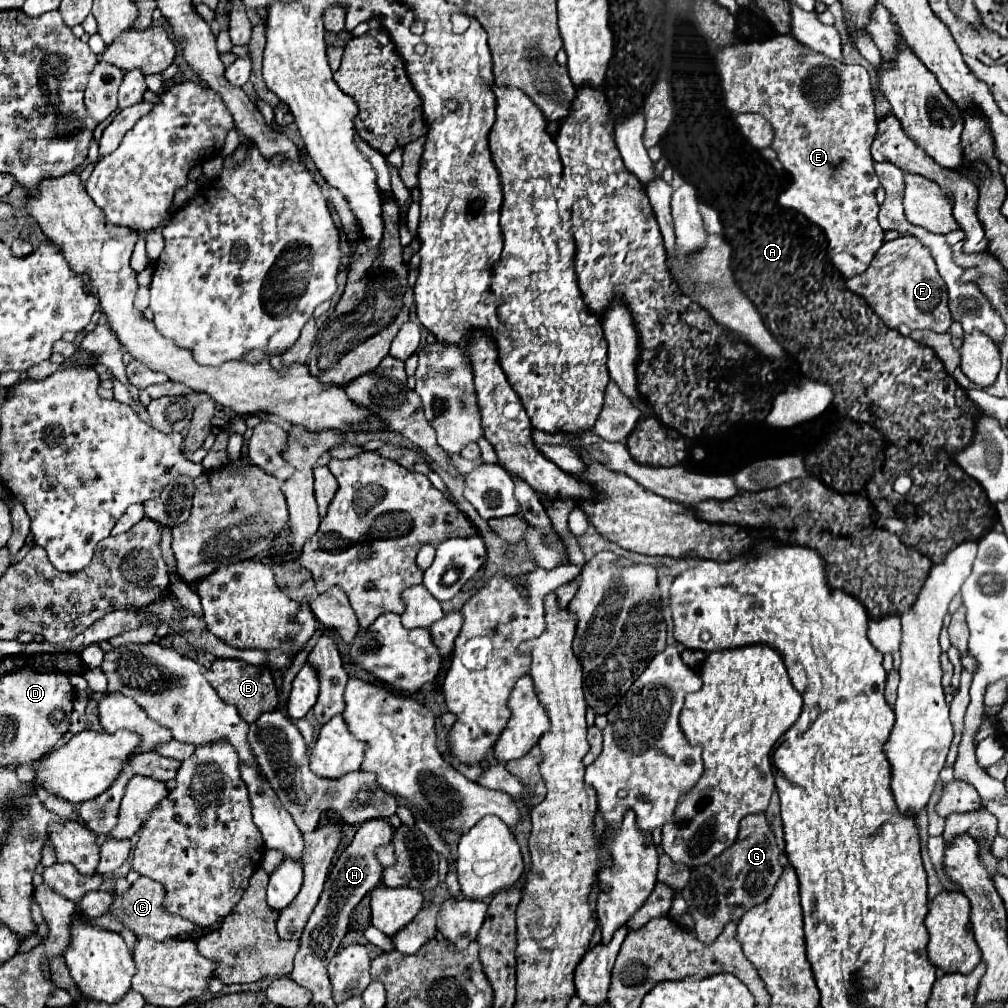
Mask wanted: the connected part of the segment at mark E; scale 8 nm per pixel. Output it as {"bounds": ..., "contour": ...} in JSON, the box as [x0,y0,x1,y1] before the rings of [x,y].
{"bounds":[715,35,883,265],"contour":[[[777,35],[763,43],[735,43],[717,51],[715,63],[725,93],[725,105],[733,113],[759,113],[775,131],[771,149],[777,153],[779,163],[791,173],[791,185],[779,195],[779,203],[819,225],[825,231],[829,253],[845,251],[869,265],[883,245],[883,229],[877,221],[879,205],[875,201],[879,179],[869,153],[877,133],[877,117],[867,69],[815,53],[791,35]]]}

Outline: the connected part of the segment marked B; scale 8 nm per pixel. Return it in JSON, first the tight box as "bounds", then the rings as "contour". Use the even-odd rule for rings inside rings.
{"bounds":[207,659,279,723],"contour":[[[215,659],[207,671],[207,681],[213,685],[217,695],[221,695],[221,699],[237,707],[241,719],[245,719],[247,723],[257,721],[257,717],[265,711],[275,711],[279,705],[271,671],[265,665],[255,667],[239,659]]]}

